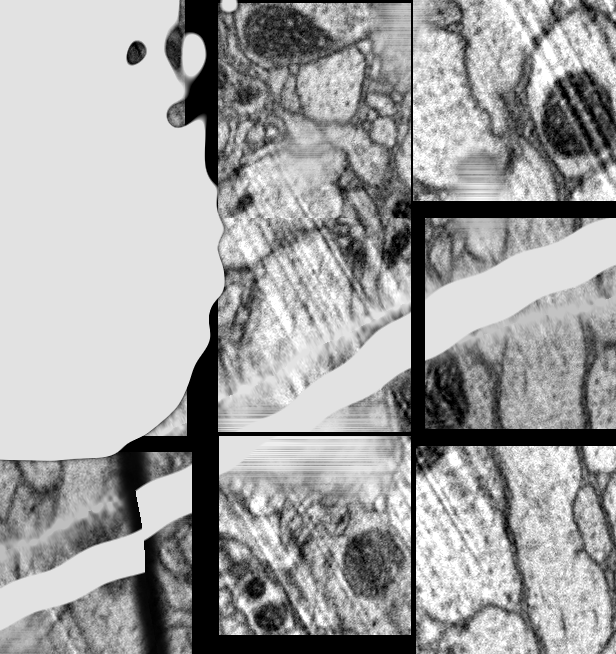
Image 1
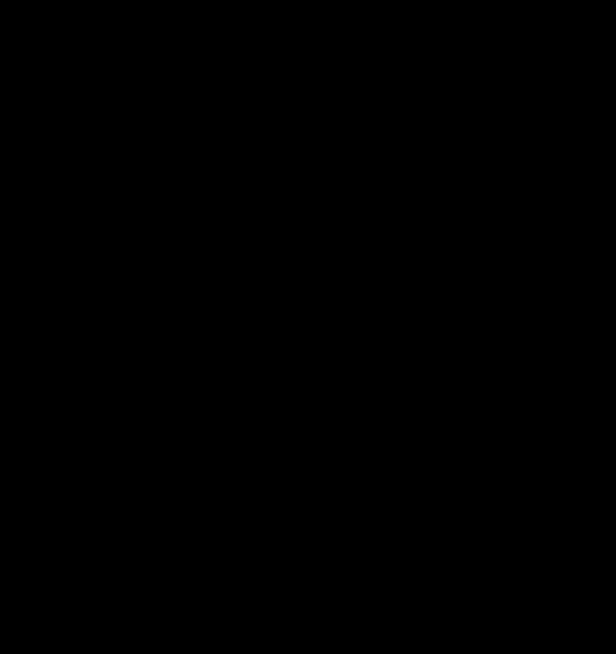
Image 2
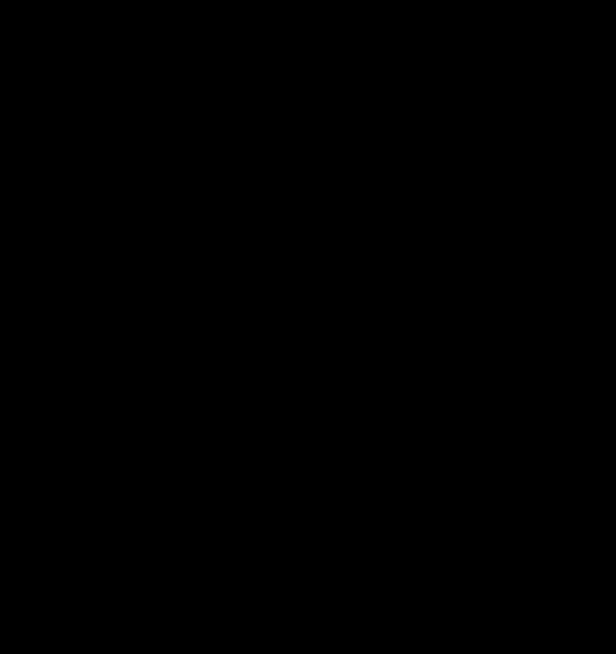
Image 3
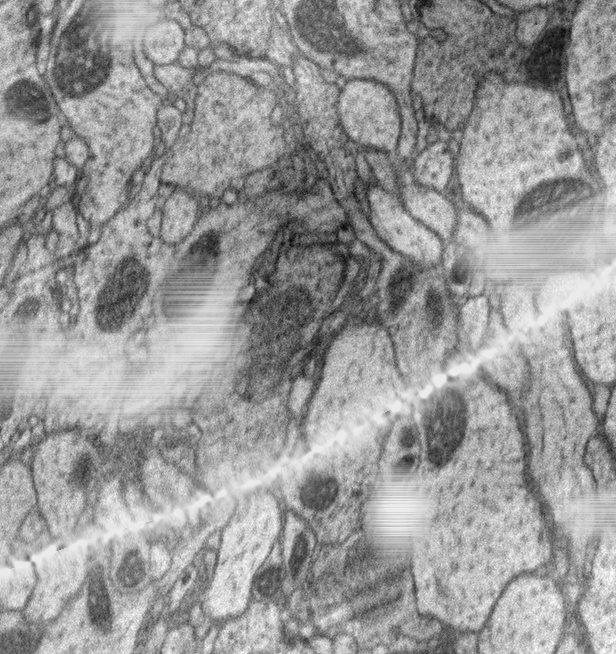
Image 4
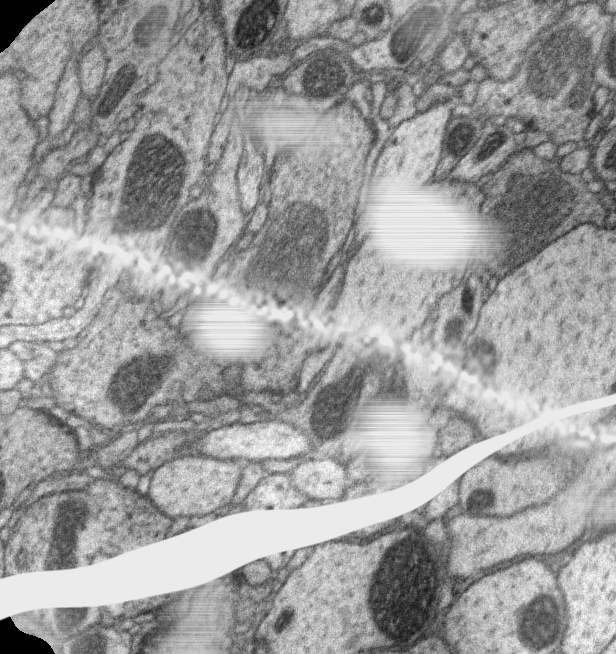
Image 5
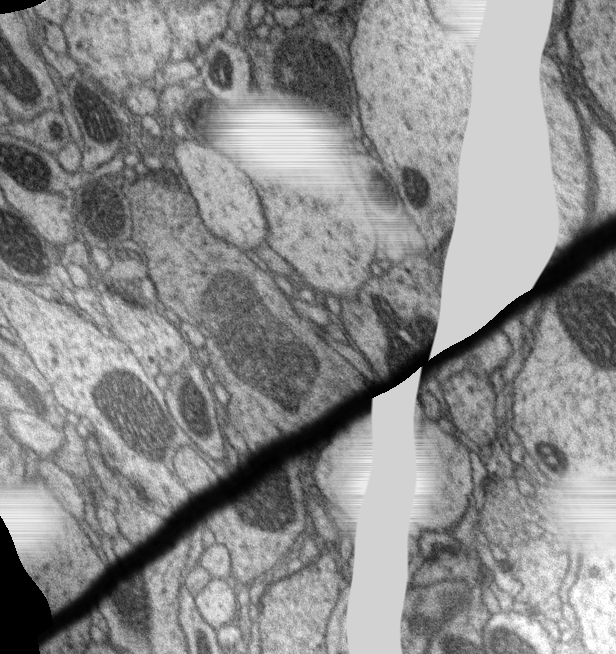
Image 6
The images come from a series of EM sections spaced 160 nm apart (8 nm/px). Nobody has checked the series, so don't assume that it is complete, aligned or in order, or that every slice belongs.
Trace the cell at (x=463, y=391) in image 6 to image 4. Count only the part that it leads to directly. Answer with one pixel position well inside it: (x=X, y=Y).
(x=432, y=167)

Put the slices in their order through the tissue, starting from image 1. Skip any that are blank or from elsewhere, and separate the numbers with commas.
1, 4, 5, 6

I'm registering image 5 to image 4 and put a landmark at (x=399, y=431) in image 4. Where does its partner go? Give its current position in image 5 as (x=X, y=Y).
(x=436, y=325)

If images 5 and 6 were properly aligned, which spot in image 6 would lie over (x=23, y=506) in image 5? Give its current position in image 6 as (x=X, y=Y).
(x=337, y=652)

